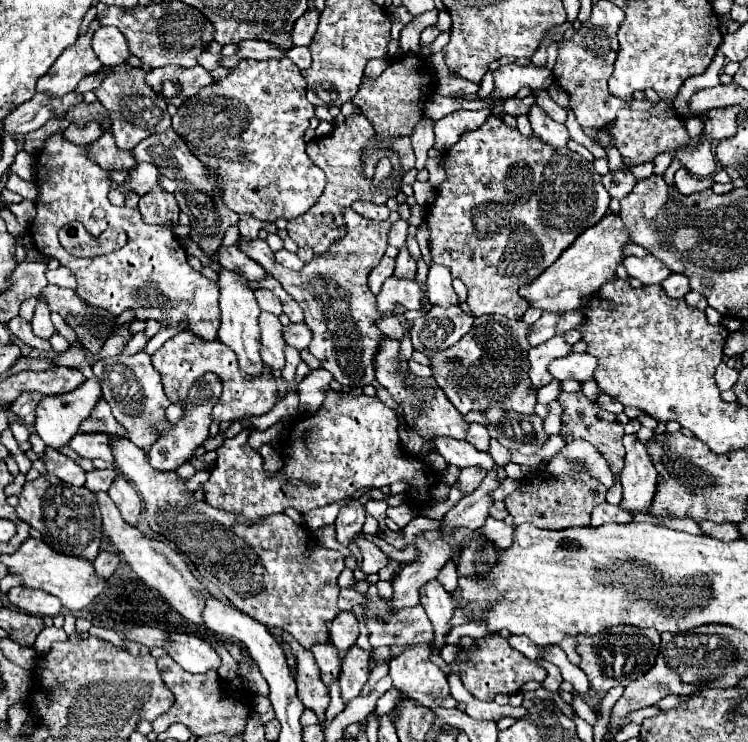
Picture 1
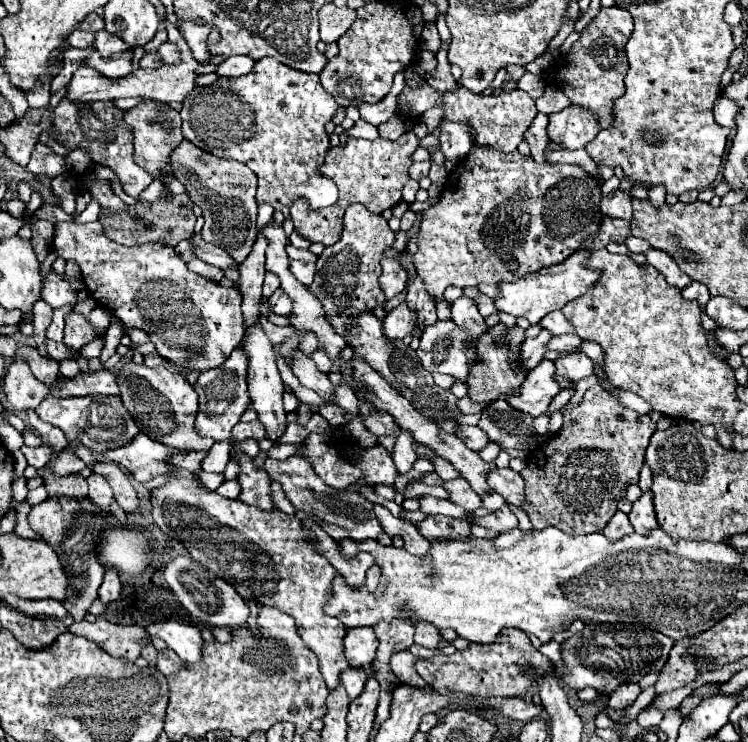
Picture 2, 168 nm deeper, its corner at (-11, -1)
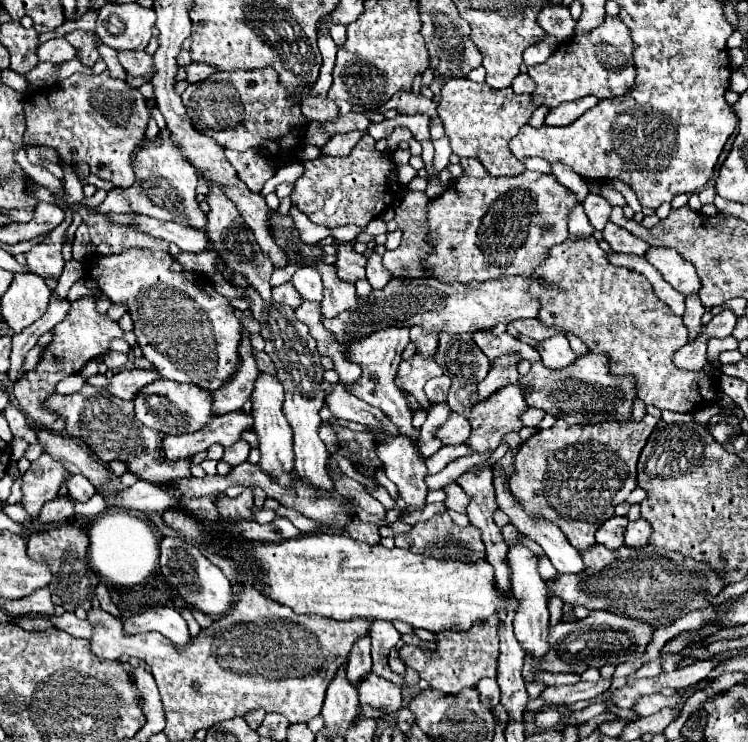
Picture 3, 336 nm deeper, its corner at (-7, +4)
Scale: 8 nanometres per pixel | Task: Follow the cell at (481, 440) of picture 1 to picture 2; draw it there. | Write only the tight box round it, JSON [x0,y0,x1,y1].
[455,427,489,451]

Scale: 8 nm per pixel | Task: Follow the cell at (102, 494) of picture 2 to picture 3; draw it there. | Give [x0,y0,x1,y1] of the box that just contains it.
[67,474,97,502]

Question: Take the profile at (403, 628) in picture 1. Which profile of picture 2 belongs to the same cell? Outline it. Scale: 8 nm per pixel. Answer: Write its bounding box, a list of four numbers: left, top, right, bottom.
[415,625,443,649]

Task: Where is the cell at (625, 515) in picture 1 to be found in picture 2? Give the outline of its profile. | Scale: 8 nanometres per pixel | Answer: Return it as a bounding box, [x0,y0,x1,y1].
[603,511,633,541]

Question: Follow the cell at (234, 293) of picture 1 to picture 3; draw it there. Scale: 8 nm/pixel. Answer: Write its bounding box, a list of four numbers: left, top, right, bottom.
[251,372,293,486]

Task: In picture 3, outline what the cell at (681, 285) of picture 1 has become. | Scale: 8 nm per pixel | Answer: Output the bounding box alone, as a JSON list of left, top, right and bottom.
[683,296,705,338]

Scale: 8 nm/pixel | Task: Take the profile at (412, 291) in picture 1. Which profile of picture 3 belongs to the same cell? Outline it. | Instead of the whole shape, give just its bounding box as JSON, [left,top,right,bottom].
[347,328,421,442]

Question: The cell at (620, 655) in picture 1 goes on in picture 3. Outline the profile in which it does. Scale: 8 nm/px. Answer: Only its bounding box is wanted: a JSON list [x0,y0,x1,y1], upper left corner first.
[523,612,655,682]

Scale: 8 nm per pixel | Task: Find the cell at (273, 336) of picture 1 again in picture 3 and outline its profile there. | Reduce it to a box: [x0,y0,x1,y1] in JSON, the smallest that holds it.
[323,382,399,434]

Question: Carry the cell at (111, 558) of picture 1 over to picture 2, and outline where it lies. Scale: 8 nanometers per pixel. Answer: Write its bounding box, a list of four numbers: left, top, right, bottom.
[99,569,121,605]

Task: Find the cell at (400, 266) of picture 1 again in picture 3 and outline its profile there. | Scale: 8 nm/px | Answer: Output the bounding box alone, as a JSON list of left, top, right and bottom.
[411,328,439,354]

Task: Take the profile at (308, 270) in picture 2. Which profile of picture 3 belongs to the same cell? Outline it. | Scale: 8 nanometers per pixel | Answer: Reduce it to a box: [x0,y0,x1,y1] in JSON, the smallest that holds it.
[291,266,323,302]

